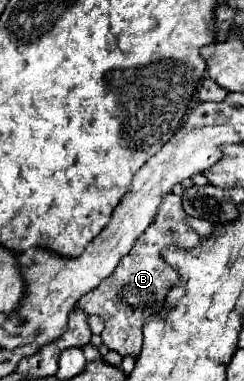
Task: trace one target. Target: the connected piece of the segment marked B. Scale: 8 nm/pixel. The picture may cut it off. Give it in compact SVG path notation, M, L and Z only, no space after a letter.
M174 193L164 195L152 227L148 227L148 231L144 231L144 235L136 239L132 251L122 259L122 263L114 269L114 273L78 301L78 307L84 309L84 313L102 317L104 331L100 337L108 349L114 349L120 355L132 355L132 357L140 355L142 325L150 315L154 315L164 307L166 293L170 291L170 287L178 283L178 273L162 261L160 251L170 245L194 247L198 243L200 243L200 235L186 225L182 197Z

